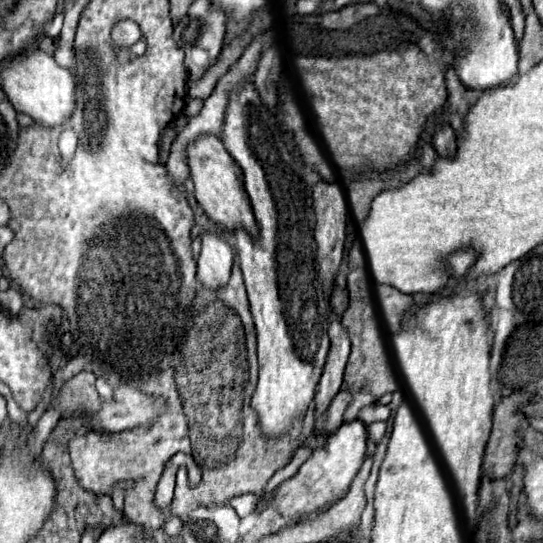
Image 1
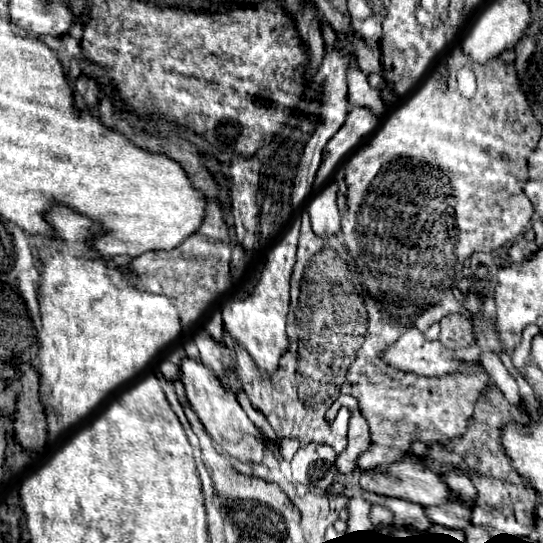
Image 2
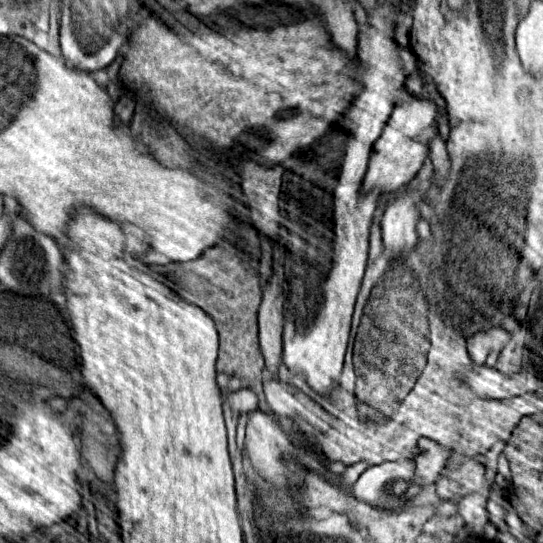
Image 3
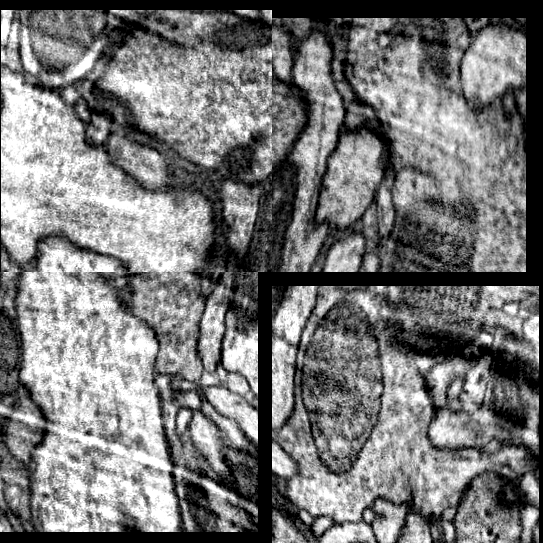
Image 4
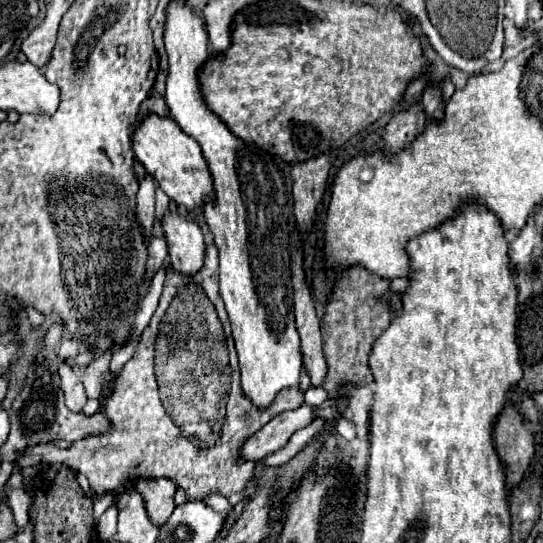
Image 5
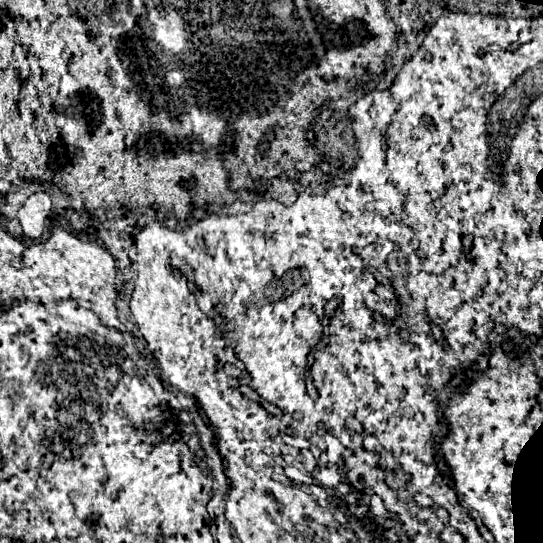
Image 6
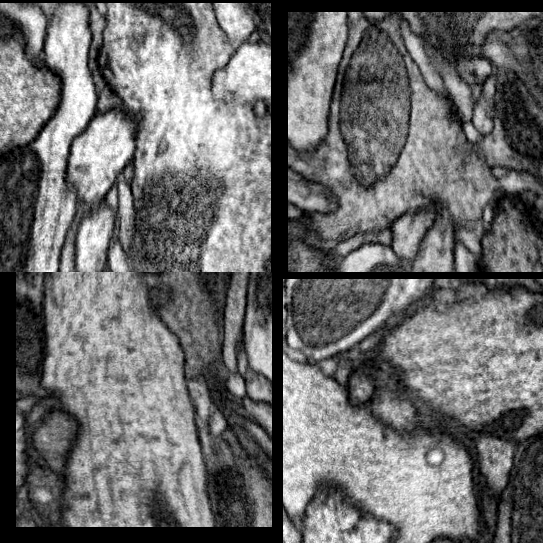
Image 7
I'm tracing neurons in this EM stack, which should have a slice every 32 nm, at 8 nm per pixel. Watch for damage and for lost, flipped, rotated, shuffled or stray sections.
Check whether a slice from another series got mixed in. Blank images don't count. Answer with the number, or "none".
6

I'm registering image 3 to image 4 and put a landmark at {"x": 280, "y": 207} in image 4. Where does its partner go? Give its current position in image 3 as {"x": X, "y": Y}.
{"x": 325, "y": 172}

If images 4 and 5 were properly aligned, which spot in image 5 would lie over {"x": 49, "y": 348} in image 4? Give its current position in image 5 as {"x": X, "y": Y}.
{"x": 488, "y": 343}

